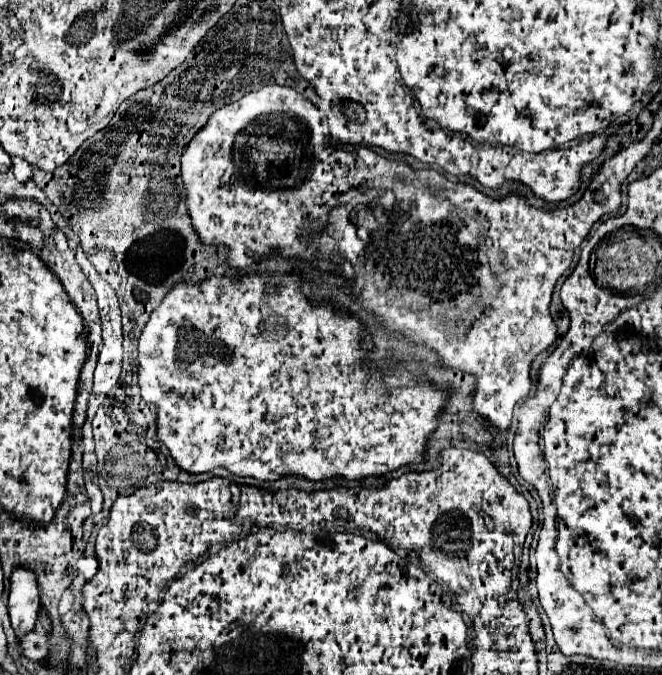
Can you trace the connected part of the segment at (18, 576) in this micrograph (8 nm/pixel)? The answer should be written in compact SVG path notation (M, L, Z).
M15 567L15 571L11 573L7 605L9 605L11 625L17 637L23 635L23 631L31 631L39 611L39 587L35 573L31 569Z

